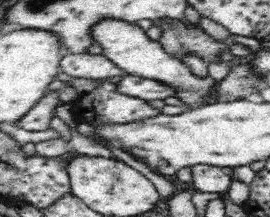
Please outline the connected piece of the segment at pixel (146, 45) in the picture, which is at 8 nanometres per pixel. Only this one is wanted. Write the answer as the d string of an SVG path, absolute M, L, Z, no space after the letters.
M100 20L96 26L92 26L92 38L102 48L101 54L122 69L126 75L173 86L175 88L174 98L182 100L184 104L187 104L187 108L218 101L208 95L210 90L216 86L217 81L214 78L209 75L206 78L195 76L184 62L164 51L160 42L150 39L147 32L142 30L138 24L131 24L124 20Z

